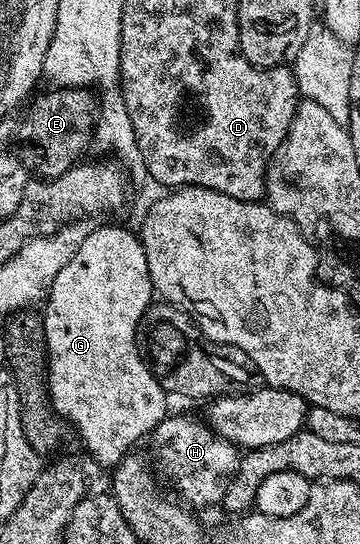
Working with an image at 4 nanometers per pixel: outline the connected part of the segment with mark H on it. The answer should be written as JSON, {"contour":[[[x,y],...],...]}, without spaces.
{"contour":[[[166,415],[165,419],[159,422],[159,426],[153,428],[151,435],[148,437],[147,444],[153,447],[151,460],[155,465],[156,471],[160,473],[166,481],[169,479],[170,482],[173,483],[174,489],[172,488],[172,491],[176,493],[186,505],[192,506],[194,509],[205,508],[208,504],[220,505],[222,501],[224,501],[227,486],[230,480],[232,480],[233,475],[237,473],[237,467],[242,457],[242,453],[236,444],[231,443],[229,440],[224,440],[218,432],[214,432],[213,429],[209,427],[204,419],[196,420],[193,416]]]}

